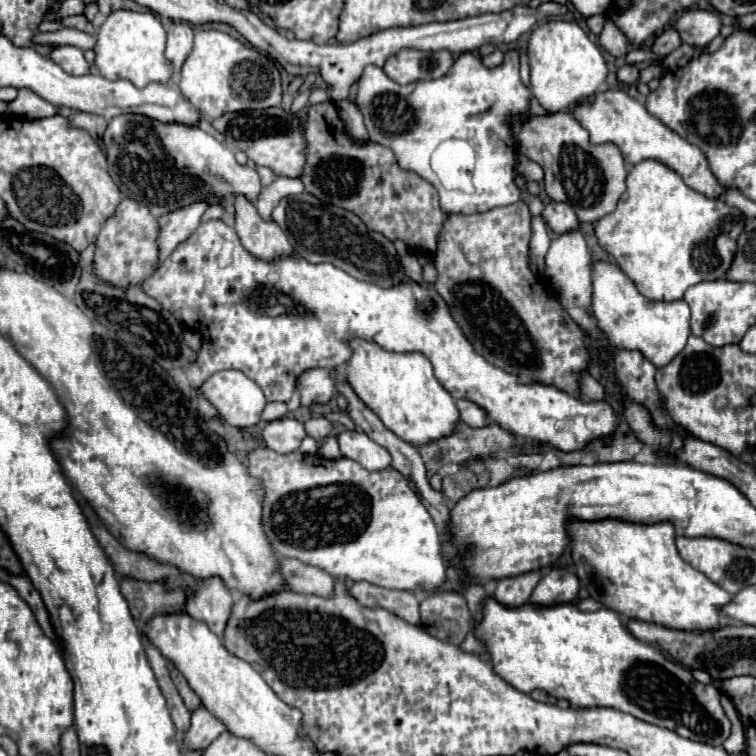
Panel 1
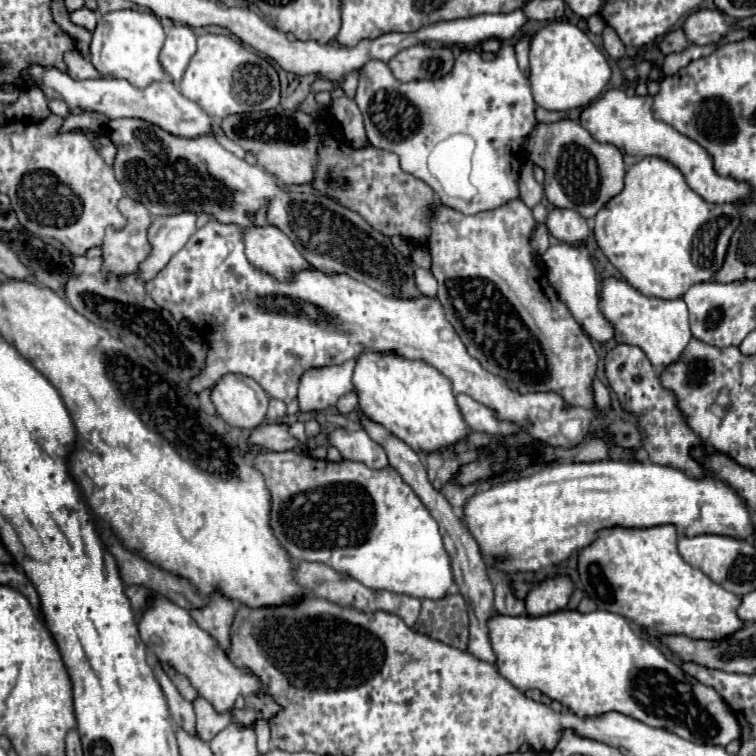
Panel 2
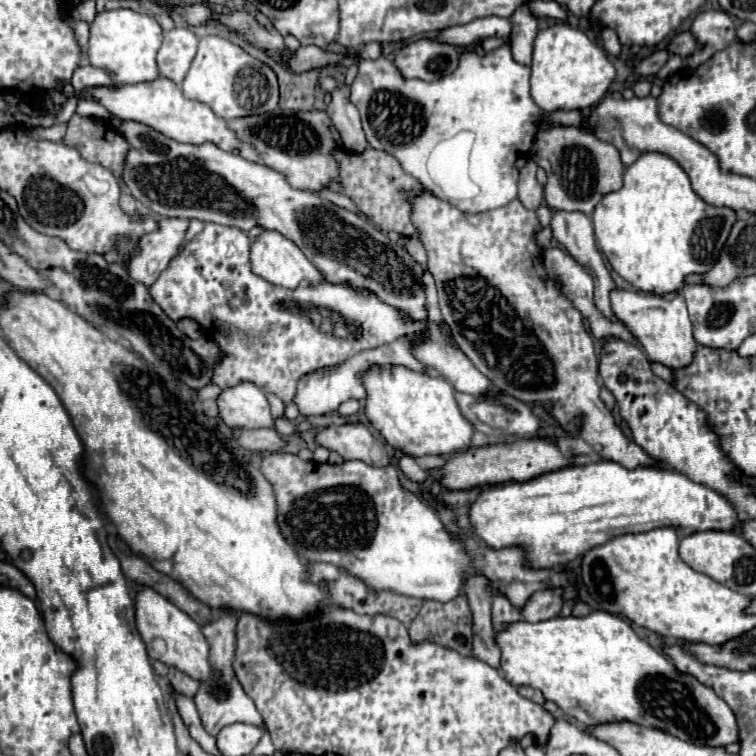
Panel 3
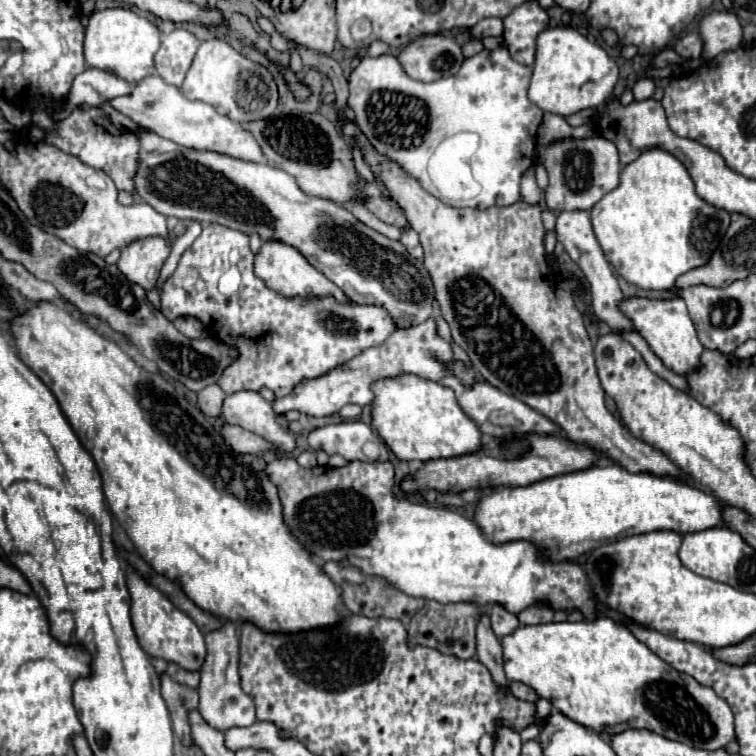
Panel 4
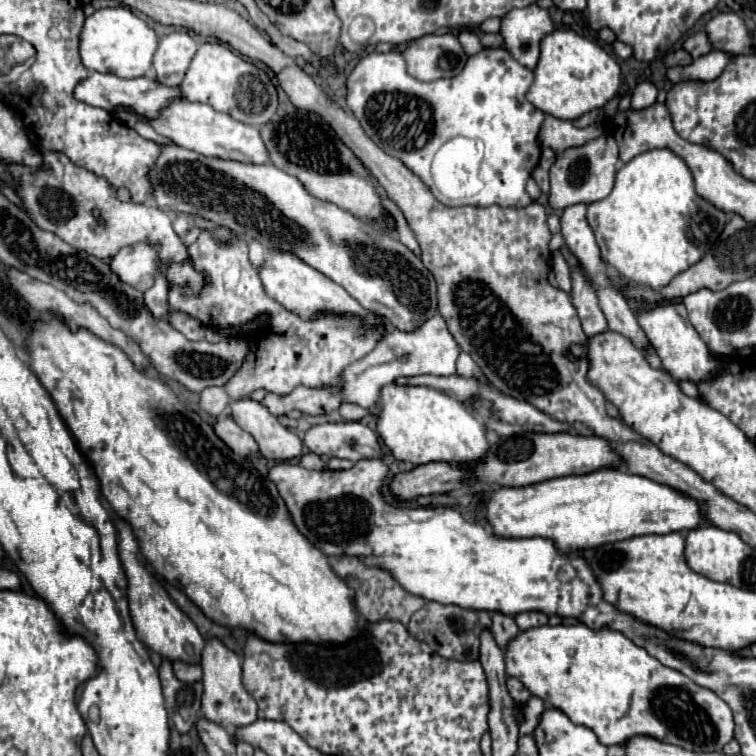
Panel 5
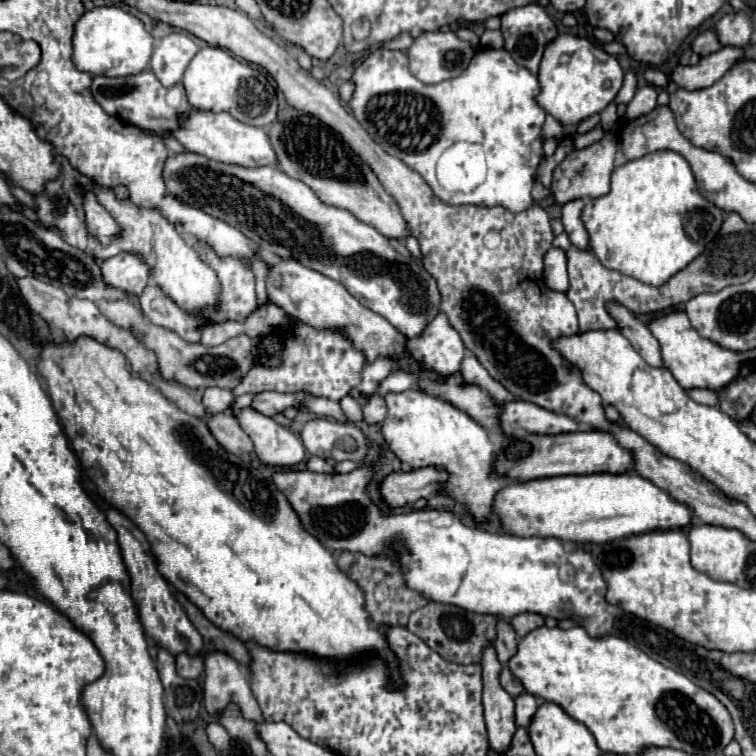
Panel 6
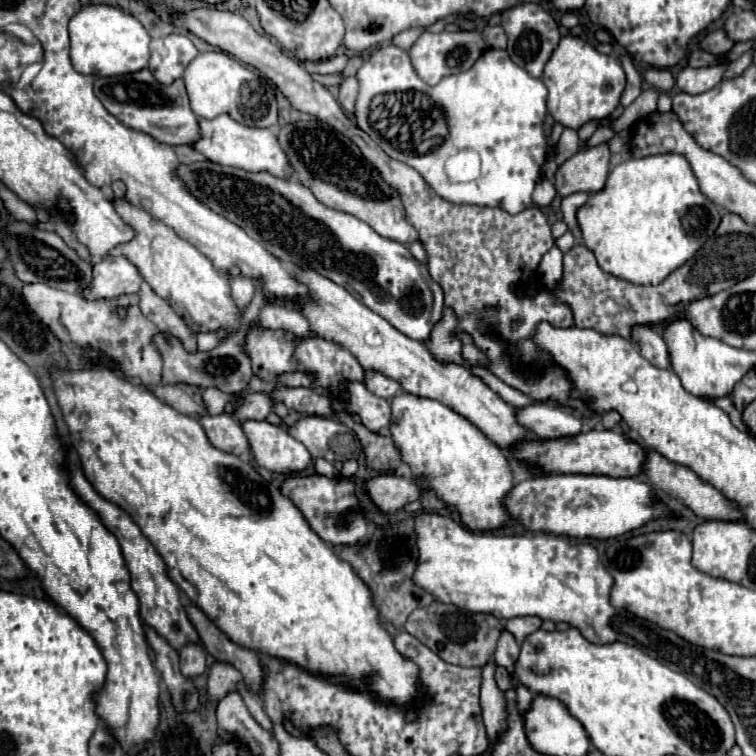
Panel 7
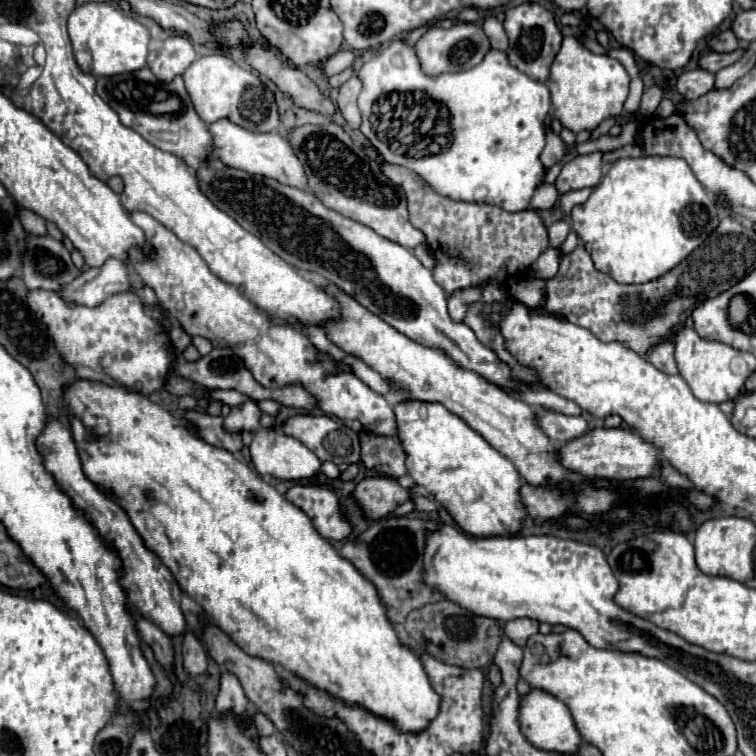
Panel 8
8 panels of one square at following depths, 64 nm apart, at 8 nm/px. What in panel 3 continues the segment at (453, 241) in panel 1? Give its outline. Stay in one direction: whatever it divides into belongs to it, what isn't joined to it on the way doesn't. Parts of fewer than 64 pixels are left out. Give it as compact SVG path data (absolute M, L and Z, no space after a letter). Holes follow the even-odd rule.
M424 192L410 198L412 222L418 228L428 254L428 270L438 286L438 300L444 322L452 328L452 336L472 364L484 372L500 390L522 402L552 400L554 418L564 426L572 418L582 416L580 436L590 444L602 446L602 456L626 468L656 464L638 444L628 440L616 426L610 410L600 400L598 358L592 336L586 332L580 312L556 288L544 272L540 248L536 244L536 230L540 228L536 212L512 200L508 206L494 208L480 214L464 214L452 204Z

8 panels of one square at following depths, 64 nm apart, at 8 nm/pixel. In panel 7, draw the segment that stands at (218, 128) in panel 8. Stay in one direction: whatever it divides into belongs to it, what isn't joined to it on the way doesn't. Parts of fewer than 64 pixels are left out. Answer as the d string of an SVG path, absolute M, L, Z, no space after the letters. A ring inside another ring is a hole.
M220 114L212 120L204 120L204 118L198 118L198 120L200 120L200 140L196 140L196 144L190 144L192 150L200 152L208 160L222 166L236 166L248 172L266 170L274 176L290 178L290 174L286 172L286 156L282 148L278 146L276 134L270 132L268 128L248 128L232 120L228 114Z

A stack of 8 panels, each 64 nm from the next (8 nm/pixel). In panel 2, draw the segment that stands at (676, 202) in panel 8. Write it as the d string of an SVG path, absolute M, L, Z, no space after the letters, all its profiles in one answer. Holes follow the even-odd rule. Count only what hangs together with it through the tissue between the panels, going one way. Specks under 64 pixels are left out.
M650 156L642 158L626 172L624 190L612 198L594 222L594 238L618 272L644 296L674 300L680 298L692 284L714 280L724 264L724 256L734 230L740 226L740 214L734 204L710 204L688 188L682 172L670 162Z

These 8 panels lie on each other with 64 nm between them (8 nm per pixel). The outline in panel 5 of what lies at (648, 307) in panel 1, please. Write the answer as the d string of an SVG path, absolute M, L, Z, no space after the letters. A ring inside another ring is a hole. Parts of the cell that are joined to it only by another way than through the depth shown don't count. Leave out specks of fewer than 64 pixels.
M682 302L658 304L654 308L634 310L634 312L636 312L640 328L648 336L648 342L652 344L652 348L660 356L662 368L668 374L672 374L674 380L700 382L700 380L708 380L718 374L718 370L722 368L722 362L712 356L712 352L708 350L704 340L698 336L698 332L694 330L694 326L688 320L688 314L686 314L686 308Z

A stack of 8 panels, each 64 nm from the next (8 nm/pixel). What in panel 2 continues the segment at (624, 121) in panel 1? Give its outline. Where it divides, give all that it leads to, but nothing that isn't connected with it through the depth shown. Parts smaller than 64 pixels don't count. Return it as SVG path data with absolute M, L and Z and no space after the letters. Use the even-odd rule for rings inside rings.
M608 90L594 104L588 104L580 114L580 124L592 134L596 142L608 142L618 147L623 154L624 162L630 166L644 156L658 156L674 164L686 178L688 186L700 194L706 202L712 204L736 204L740 198L750 198L750 186L734 178L722 178L714 172L712 158L708 152L694 140L682 136L672 126L656 120L652 116L652 96L626 96L622 90Z

